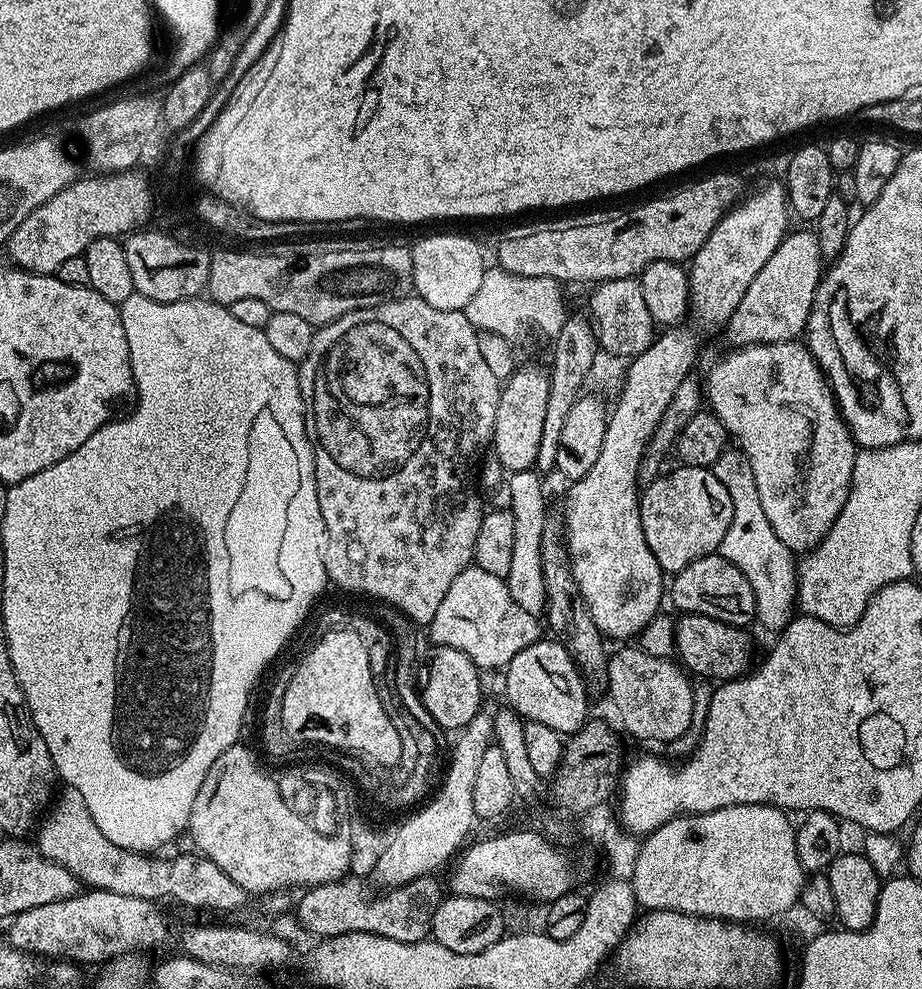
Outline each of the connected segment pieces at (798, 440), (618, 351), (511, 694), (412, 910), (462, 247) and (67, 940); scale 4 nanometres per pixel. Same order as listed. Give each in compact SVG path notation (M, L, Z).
M789 342L781 344L754 344L744 347L733 347L726 353L716 368L708 372L708 377L703 377L703 395L706 397L707 407L720 419L726 426L729 437L738 441L738 447L744 452L746 458L750 460L750 467L754 470L755 485L758 486L759 501L762 502L762 510L766 512L767 521L774 528L774 532L781 539L782 543L793 554L805 554L812 551L817 544L822 543L835 520L840 515L840 511L846 505L848 492L851 490L852 475L854 474L855 458L858 451L858 445L852 439L852 429L844 417L840 415L840 406L836 403L836 396L832 392L832 385L829 377L821 370L820 365L816 363L812 353L800 342Z
M639 279L606 280L591 289L588 296L590 323L596 329L596 338L601 349L612 356L631 358L642 354L658 335L657 325L650 310L646 310L646 298L642 298Z
M539 638L511 658L502 672L504 692L508 695L507 703L525 721L542 722L542 726L550 726L550 730L567 738L588 723L590 693L564 645L559 639L547 639Z
M349 874L343 880L316 884L313 888L305 888L299 893L294 904L296 920L315 938L327 938L329 936L341 936L347 932L365 932L366 934L378 934L382 938L394 938L394 942L418 942L427 940L432 927L432 915L438 910L442 899L440 884L431 875L422 876L400 887L381 891L381 896L372 896L372 892L359 880L355 874Z
M440 232L437 236L422 237L416 245L411 245L410 251L415 295L438 310L465 311L474 294L478 294L478 286L482 286L486 271L484 252L479 242L456 232Z
M84 890L62 902L46 902L46 906L34 906L34 910L18 914L7 925L9 928L6 939L12 947L31 952L37 958L49 956L47 959L52 962L66 960L80 966L100 966L117 956L127 956L135 952L144 954L147 953L147 948L160 948L167 942L168 920L156 908L159 907L150 900L105 891Z

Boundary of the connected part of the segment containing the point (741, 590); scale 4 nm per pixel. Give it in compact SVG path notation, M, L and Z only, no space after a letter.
M719 554L703 556L682 571L675 573L670 580L670 600L677 608L677 613L702 614L706 618L714 618L718 622L748 626L756 620L754 591L746 580L746 575Z

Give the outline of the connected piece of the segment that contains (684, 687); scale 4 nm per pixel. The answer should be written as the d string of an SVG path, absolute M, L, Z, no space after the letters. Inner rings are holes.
M639 646L621 648L624 648L621 652L613 651L608 661L606 692L612 695L612 704L625 730L636 740L665 742L686 734L690 726L693 681L686 675L685 669L671 659L646 654Z

